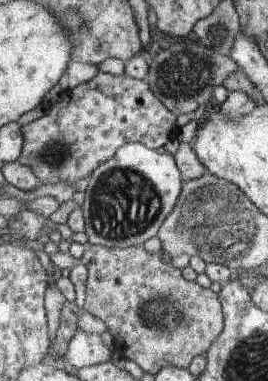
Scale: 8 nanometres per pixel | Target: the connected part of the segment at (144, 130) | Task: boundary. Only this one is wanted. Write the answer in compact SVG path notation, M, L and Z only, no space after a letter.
M99 72L95 79L72 90L69 98L69 101L59 99L40 118L22 126L25 143L22 155L26 165L35 171L43 184L58 181L77 183L109 161L126 143L141 142L157 151L177 135L177 115L155 95L147 80L127 74L117 76Z

